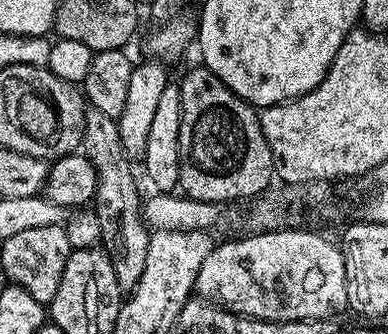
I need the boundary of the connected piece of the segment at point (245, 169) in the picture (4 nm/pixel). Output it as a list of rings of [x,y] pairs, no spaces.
[[[196,64],[179,79],[181,88],[180,189],[197,202],[224,204],[261,194],[275,178],[275,159],[261,131],[258,111],[244,102],[215,72]]]

